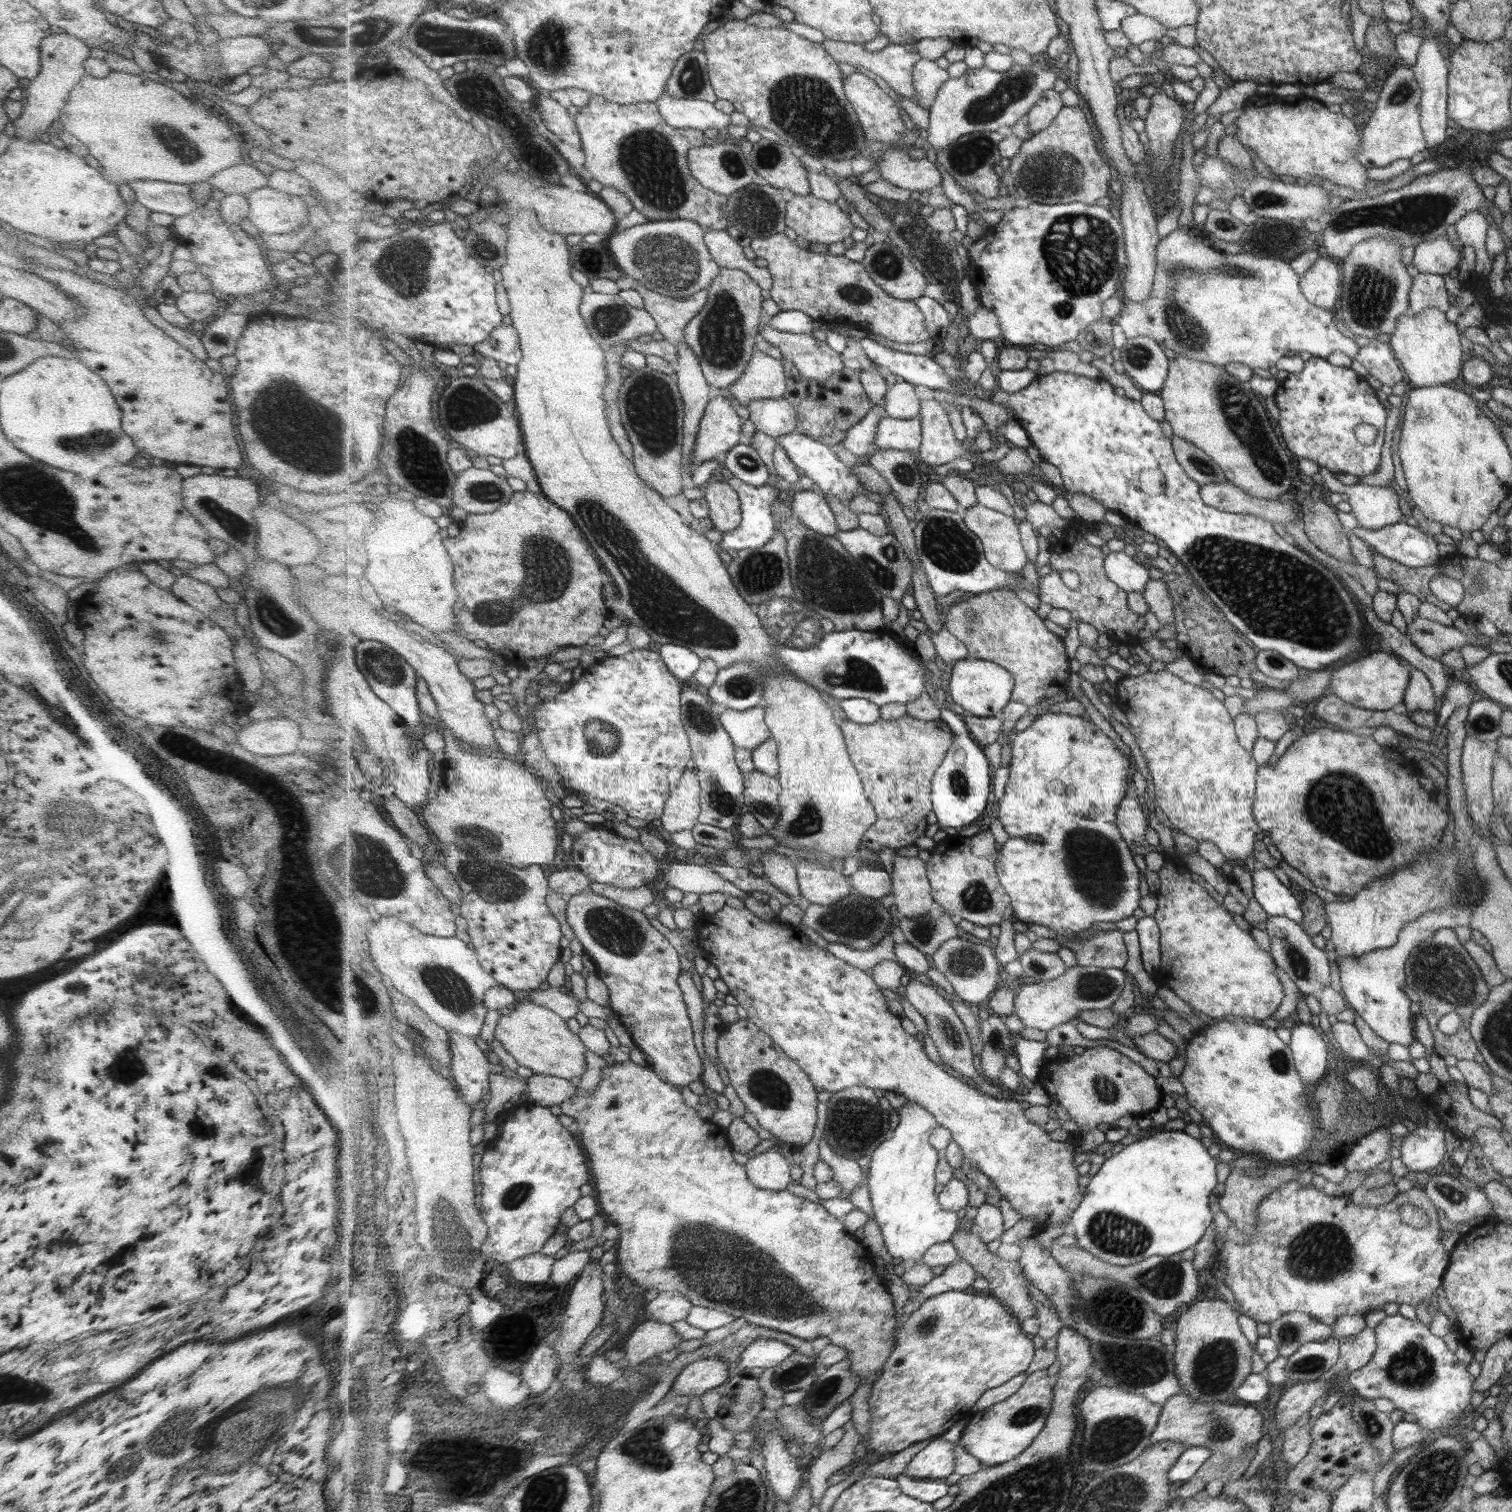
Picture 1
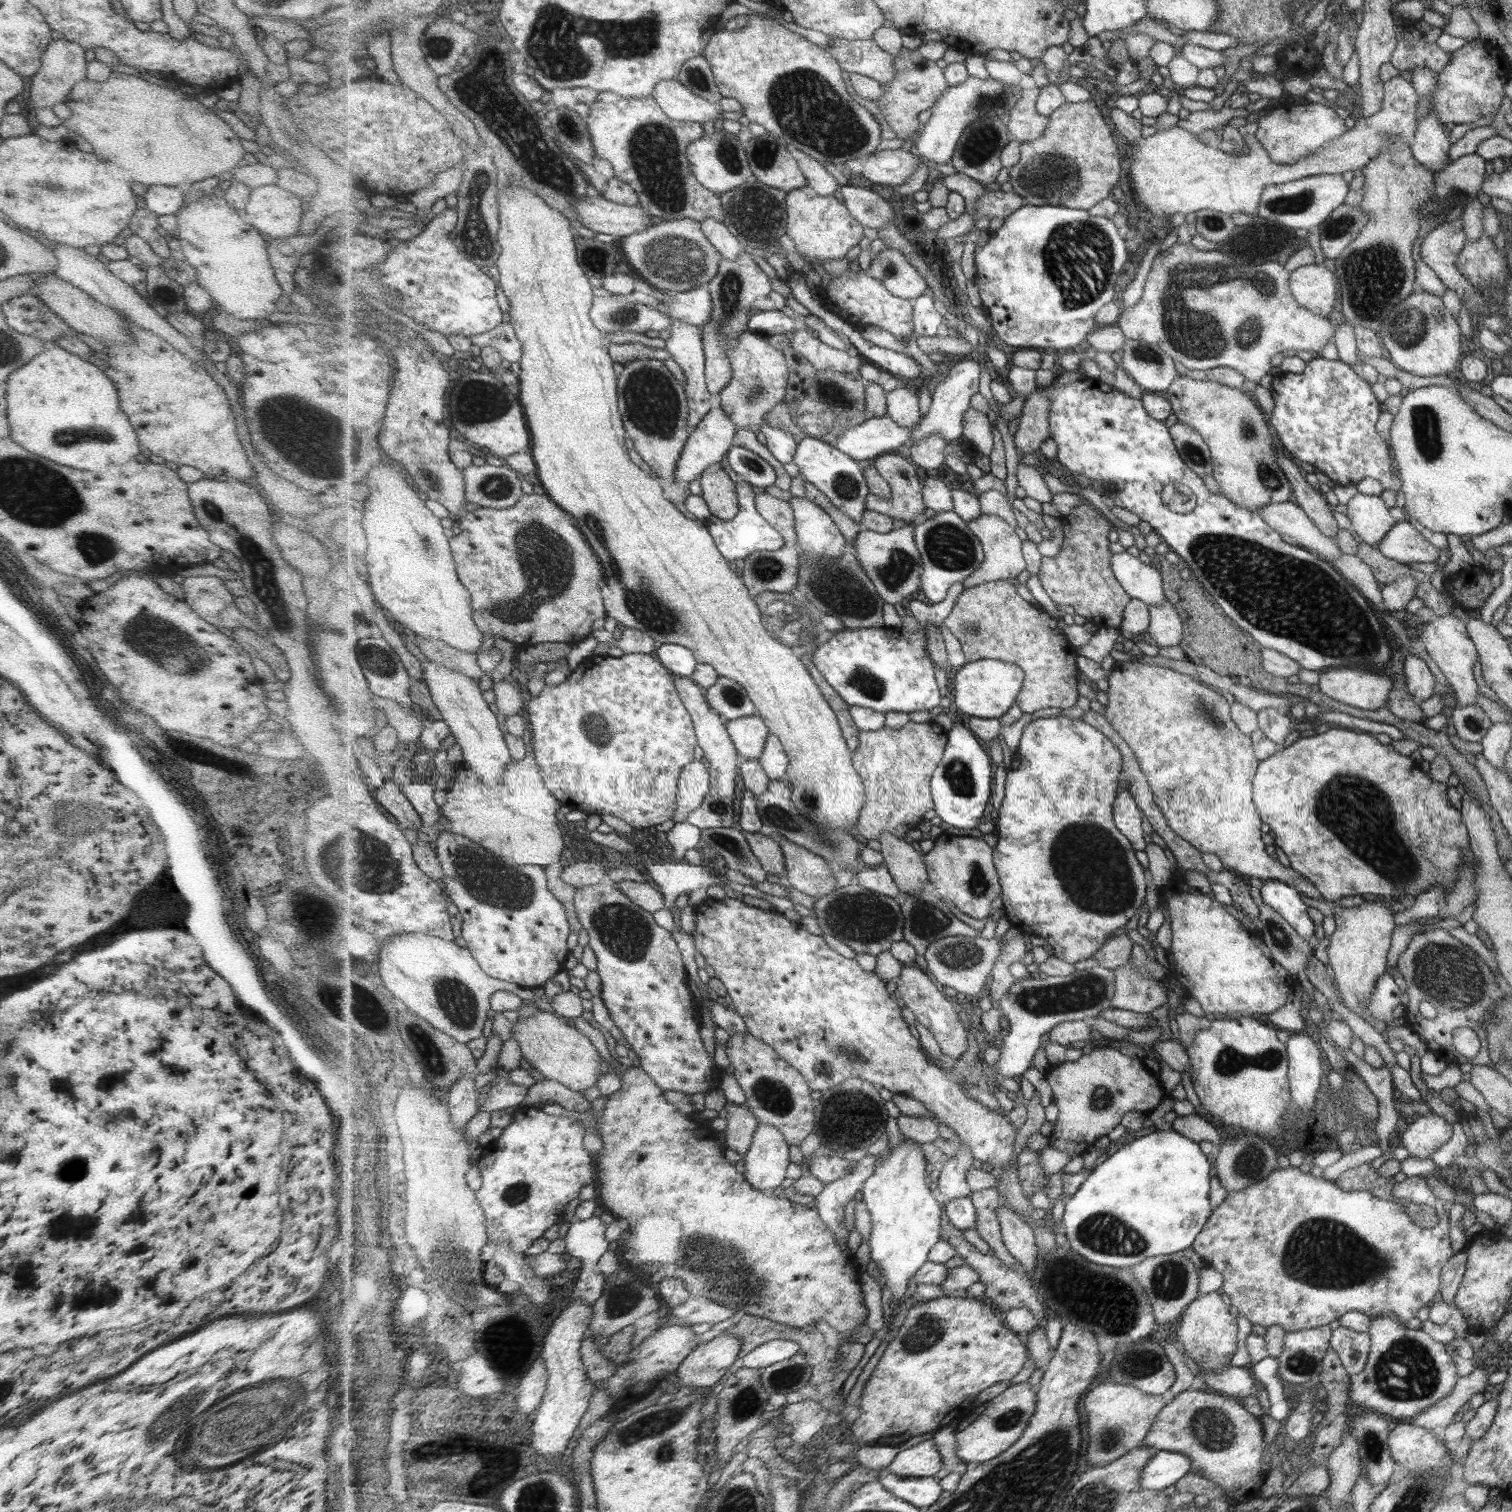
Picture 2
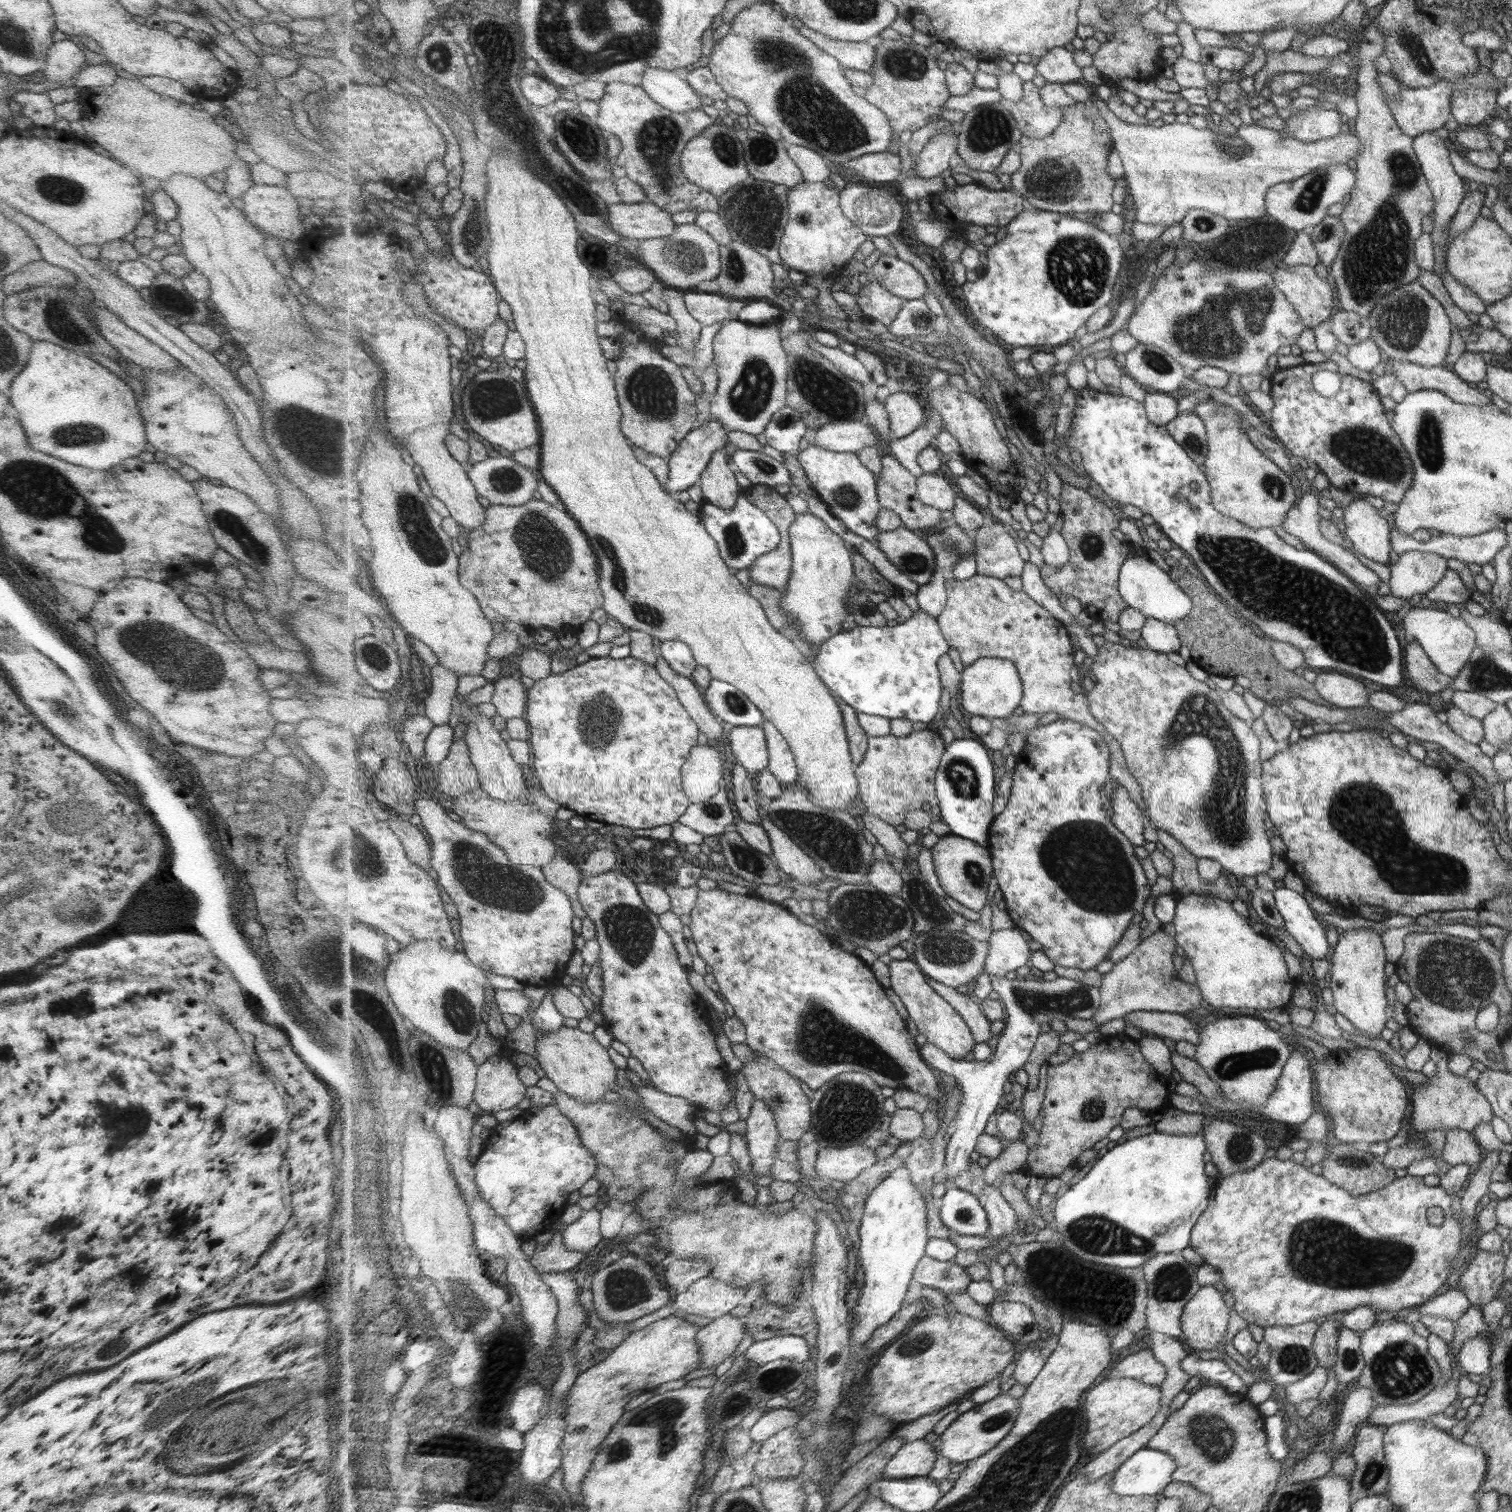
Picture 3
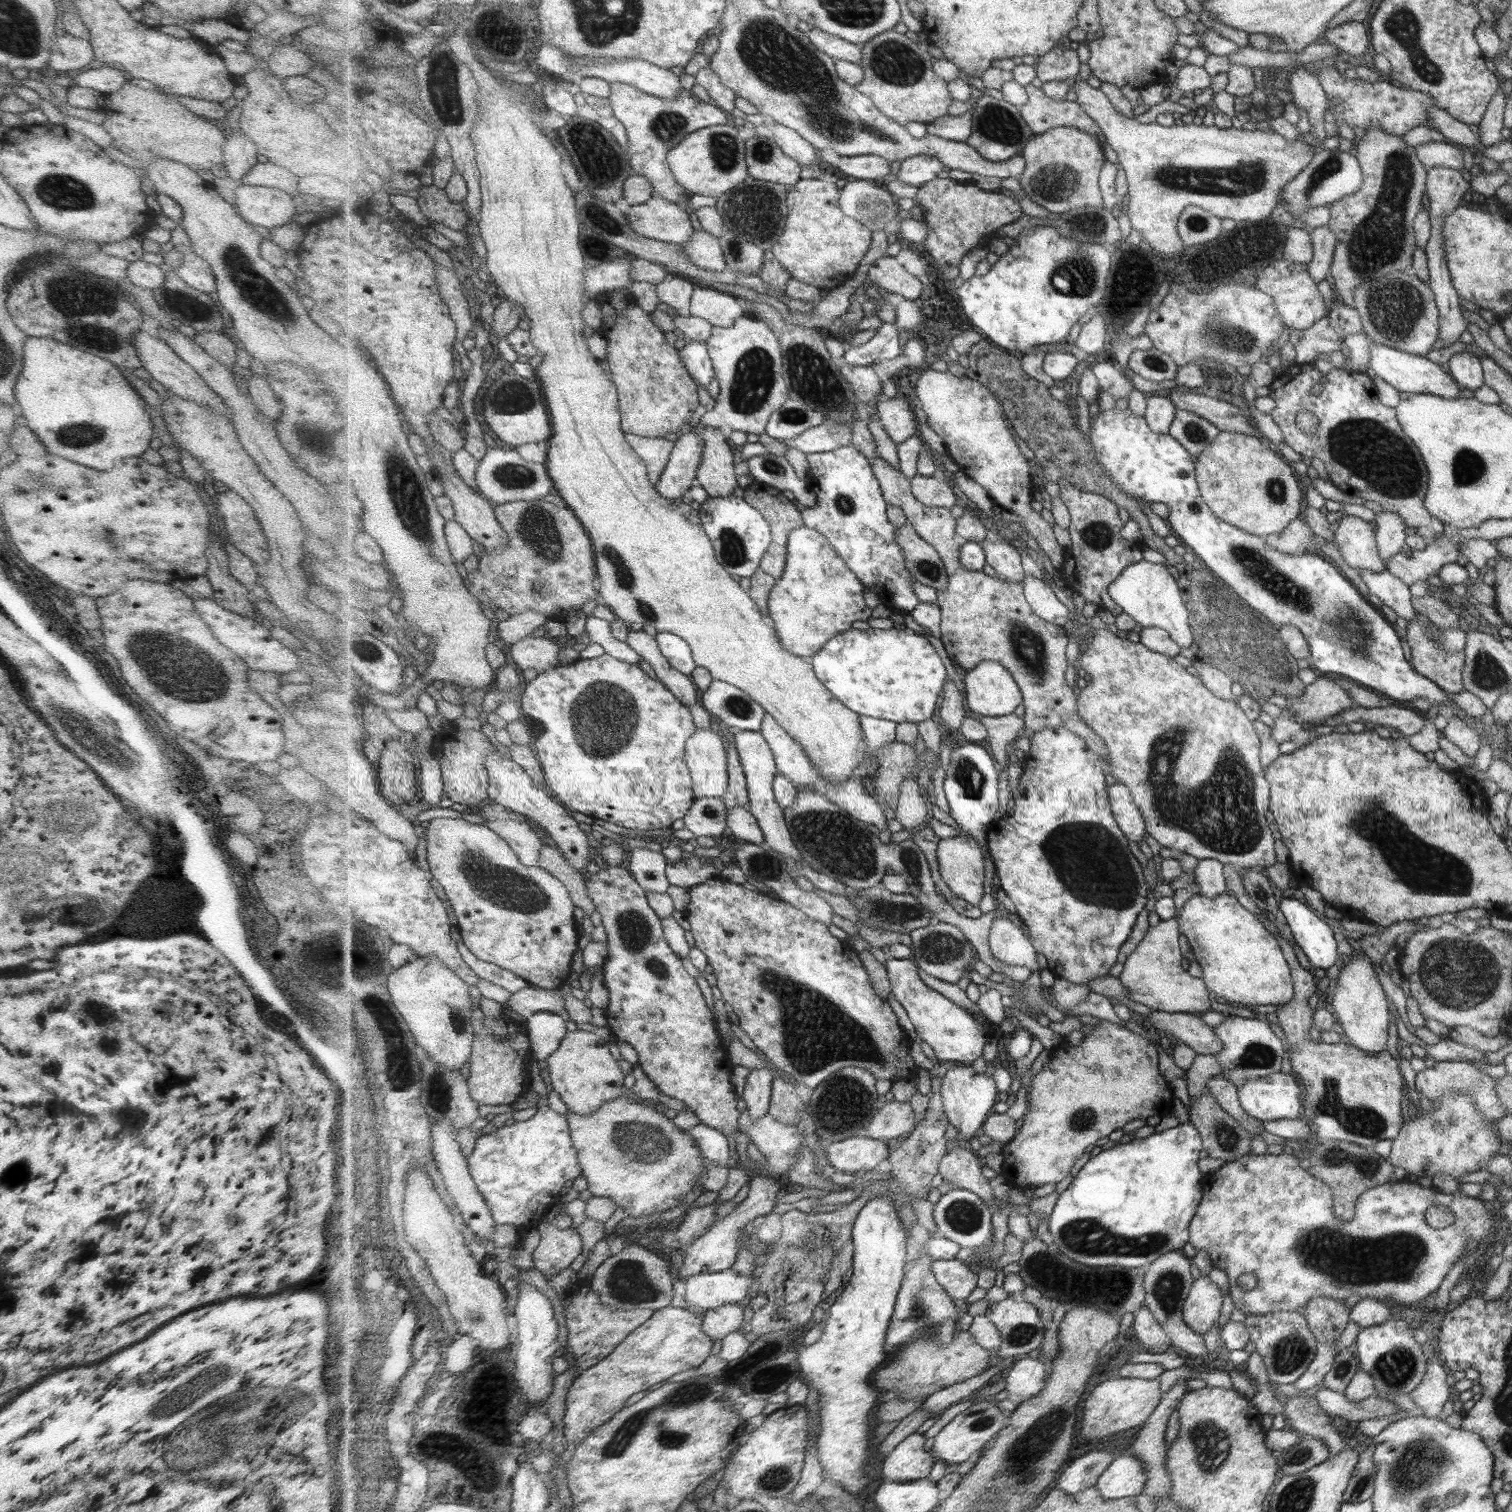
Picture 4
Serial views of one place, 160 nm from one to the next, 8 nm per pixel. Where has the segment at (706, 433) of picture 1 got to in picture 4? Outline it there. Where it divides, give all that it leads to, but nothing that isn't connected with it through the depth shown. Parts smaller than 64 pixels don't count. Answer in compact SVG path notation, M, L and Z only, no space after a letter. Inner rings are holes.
M693 429L679 436L667 469L656 490L665 498L681 499L698 481L699 467L703 463L705 439Z

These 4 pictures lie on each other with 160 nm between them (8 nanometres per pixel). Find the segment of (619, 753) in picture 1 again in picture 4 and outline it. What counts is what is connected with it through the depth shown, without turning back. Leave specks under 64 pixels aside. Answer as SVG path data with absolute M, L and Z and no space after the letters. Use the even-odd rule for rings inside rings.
M603 654L594 659L581 659L569 666L557 666L538 673L538 675L526 684L519 706L525 714L526 721L530 724L537 740L535 742L536 755L544 768L546 783L552 794L574 812L581 812L593 818L597 822L609 821L618 827L631 830L660 830L670 828L675 821L684 819L689 808L695 804L693 794L693 780L691 772L685 762L685 744L689 738L697 734L698 728L693 722L693 714L681 699L677 698L668 686L658 679L651 678L647 671L637 663L629 664L617 660L614 656Z

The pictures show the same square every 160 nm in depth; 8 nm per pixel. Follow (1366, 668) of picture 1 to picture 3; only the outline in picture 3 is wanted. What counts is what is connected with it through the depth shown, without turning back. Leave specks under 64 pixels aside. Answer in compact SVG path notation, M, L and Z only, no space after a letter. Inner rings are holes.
M1319 673L1313 686L1323 700L1339 709L1365 707L1369 701L1363 684L1343 673Z

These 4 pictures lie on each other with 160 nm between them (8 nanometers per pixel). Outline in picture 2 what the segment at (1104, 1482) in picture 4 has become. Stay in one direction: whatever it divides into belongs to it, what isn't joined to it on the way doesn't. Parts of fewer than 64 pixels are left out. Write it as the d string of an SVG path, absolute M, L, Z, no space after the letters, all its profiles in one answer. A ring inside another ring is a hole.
M1155 1451L1148 1458L1147 1467L1141 1475L1141 1486L1149 1490L1169 1491L1191 1467L1187 1455L1177 1452Z

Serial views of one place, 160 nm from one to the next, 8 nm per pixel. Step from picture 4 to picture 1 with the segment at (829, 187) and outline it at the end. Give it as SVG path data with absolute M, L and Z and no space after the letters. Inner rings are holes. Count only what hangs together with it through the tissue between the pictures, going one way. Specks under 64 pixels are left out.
M812 194L789 196L786 224L804 240L825 246L843 242L855 228L843 203L829 202Z

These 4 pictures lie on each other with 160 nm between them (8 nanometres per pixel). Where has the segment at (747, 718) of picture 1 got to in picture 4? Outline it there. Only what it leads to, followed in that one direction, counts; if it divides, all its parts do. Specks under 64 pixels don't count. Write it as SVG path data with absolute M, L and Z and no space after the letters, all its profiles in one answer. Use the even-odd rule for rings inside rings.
M752 730L735 731L734 743L738 748L748 780L751 799L750 811L755 815L759 826L763 829L766 846L784 854L790 862L793 860L804 860L802 852L792 838L791 829L787 824L783 808L778 803L774 793L774 778L778 773L778 763L770 744L766 742L762 731L753 732Z

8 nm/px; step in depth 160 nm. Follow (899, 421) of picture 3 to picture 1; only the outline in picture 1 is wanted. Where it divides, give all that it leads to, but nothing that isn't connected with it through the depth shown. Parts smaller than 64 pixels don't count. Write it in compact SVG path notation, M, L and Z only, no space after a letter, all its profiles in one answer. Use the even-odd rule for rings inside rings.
M900 379L887 391L883 404L888 416L898 419L919 417L922 409L915 385Z

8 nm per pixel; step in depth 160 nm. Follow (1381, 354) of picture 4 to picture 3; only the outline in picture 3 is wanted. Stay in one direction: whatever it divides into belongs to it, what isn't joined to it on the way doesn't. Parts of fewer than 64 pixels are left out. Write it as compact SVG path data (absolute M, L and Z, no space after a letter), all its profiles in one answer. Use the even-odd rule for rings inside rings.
M1390 359L1387 364L1392 367L1391 375L1397 377L1408 393L1418 390L1442 391L1447 398L1456 403L1473 406L1485 406L1494 399L1487 398L1477 391L1475 386L1460 379L1449 367L1425 367L1419 366L1418 363Z

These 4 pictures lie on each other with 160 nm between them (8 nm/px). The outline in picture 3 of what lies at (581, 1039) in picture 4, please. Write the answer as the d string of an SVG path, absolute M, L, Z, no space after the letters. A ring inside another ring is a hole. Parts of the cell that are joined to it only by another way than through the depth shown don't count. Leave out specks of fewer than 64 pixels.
M564 1025L556 1031L537 1032L536 1060L559 1091L570 1094L580 1101L600 1101L612 1091L617 1080L617 1066L613 1064L607 1048L592 1033L585 1033L578 1027Z

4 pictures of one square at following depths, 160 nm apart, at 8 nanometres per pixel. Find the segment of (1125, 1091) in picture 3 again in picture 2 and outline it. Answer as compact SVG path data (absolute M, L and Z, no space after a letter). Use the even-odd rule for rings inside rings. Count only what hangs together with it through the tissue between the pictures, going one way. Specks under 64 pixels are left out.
M1093 1047L1093 1051L1082 1055L1076 1062L1067 1062L1061 1066L1050 1067L1046 1072L1046 1080L1052 1089L1053 1101L1059 1108L1059 1115L1054 1122L1054 1129L1050 1135L1052 1148L1066 1152L1071 1158L1082 1155L1087 1148L1094 1146L1101 1136L1107 1136L1109 1132L1119 1126L1128 1112L1147 1112L1147 1106L1157 1106L1163 1098L1163 1090L1153 1078L1142 1060L1129 1058L1121 1054L1119 1050L1111 1047Z

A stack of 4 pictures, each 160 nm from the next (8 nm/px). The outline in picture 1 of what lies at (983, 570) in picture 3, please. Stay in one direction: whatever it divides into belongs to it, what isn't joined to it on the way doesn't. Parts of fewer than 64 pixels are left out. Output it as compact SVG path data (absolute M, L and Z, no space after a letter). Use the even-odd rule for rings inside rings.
M979 503L977 506L966 510L964 522L983 542L986 557L993 566L1007 572L1018 573L1031 560L1028 558L1026 547L1022 541L1020 524L1017 524L1015 519Z

